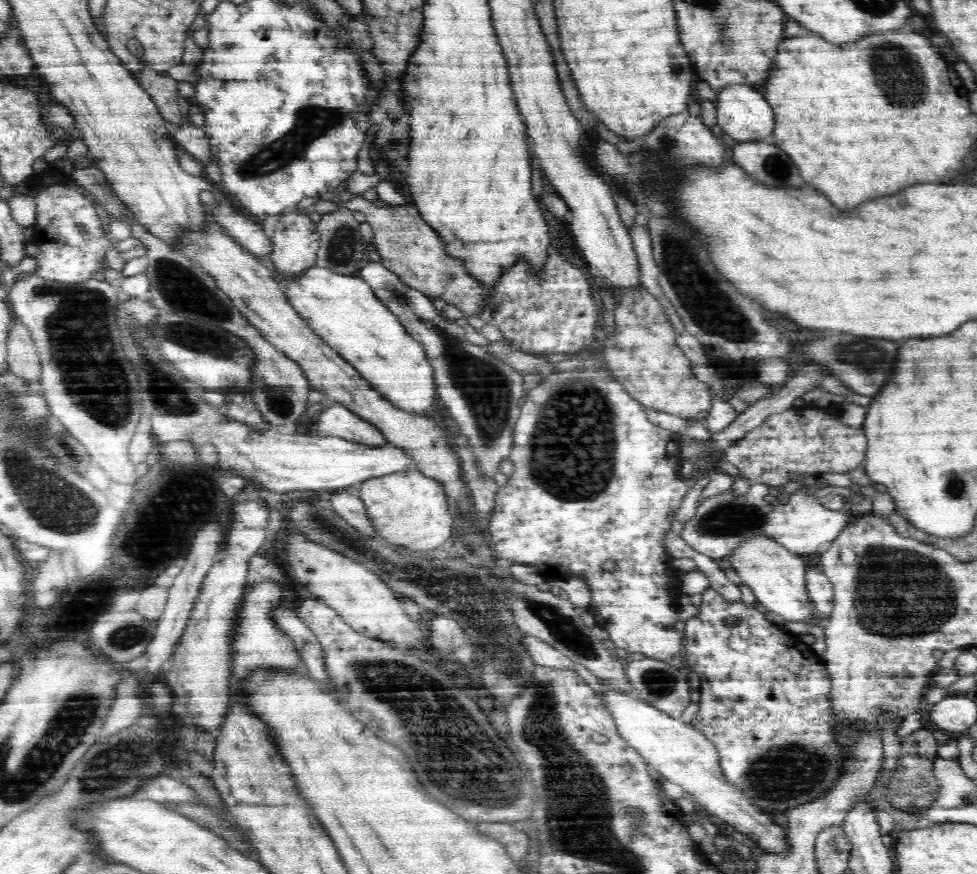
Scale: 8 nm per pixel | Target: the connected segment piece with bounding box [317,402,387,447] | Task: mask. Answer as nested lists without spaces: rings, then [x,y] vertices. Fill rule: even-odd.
[[[330,402],[320,413],[317,424],[321,434],[338,436],[368,447],[381,447],[387,443],[386,437],[378,428],[356,416],[342,403]]]

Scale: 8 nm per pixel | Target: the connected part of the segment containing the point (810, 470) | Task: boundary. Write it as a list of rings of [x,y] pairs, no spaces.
[[[810,405],[803,409],[791,407],[774,411],[760,426],[729,446],[721,459],[736,466],[739,474],[751,484],[766,484],[778,491],[792,482],[792,476],[816,479],[820,474],[847,475],[850,470],[860,468],[867,450],[863,428],[852,428],[838,422],[834,411]]]

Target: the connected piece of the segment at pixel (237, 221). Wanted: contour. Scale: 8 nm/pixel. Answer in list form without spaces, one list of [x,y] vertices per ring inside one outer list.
[[[208,190],[201,192],[200,201],[216,210],[216,216],[214,216],[216,226],[222,227],[222,230],[226,231],[226,235],[230,235],[238,246],[244,247],[244,251],[248,251],[250,255],[268,256],[269,259],[273,244],[270,244],[264,230],[250,216],[238,214],[238,210],[234,210],[226,202],[220,202]]]

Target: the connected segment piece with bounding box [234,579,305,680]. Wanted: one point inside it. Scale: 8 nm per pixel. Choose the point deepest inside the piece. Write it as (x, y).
(257, 645)

